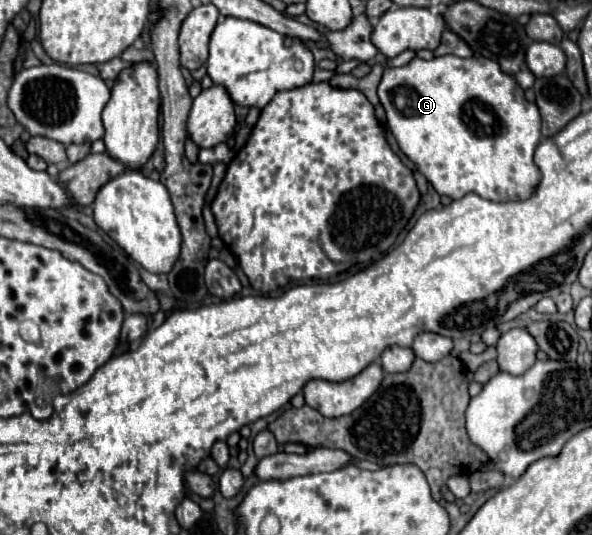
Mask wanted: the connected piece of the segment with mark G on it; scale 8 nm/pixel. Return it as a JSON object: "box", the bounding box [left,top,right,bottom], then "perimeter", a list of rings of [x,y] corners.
{"box":[377,55,541,201],"perimeter":[[[455,55],[433,57],[431,61],[415,57],[407,67],[387,67],[377,95],[399,149],[419,167],[439,195],[461,199],[467,193],[477,193],[485,199],[505,201],[525,199],[537,187],[539,171],[533,163],[533,153],[541,139],[541,117],[537,105],[525,99],[523,89],[495,61],[485,57],[461,59]]]}

